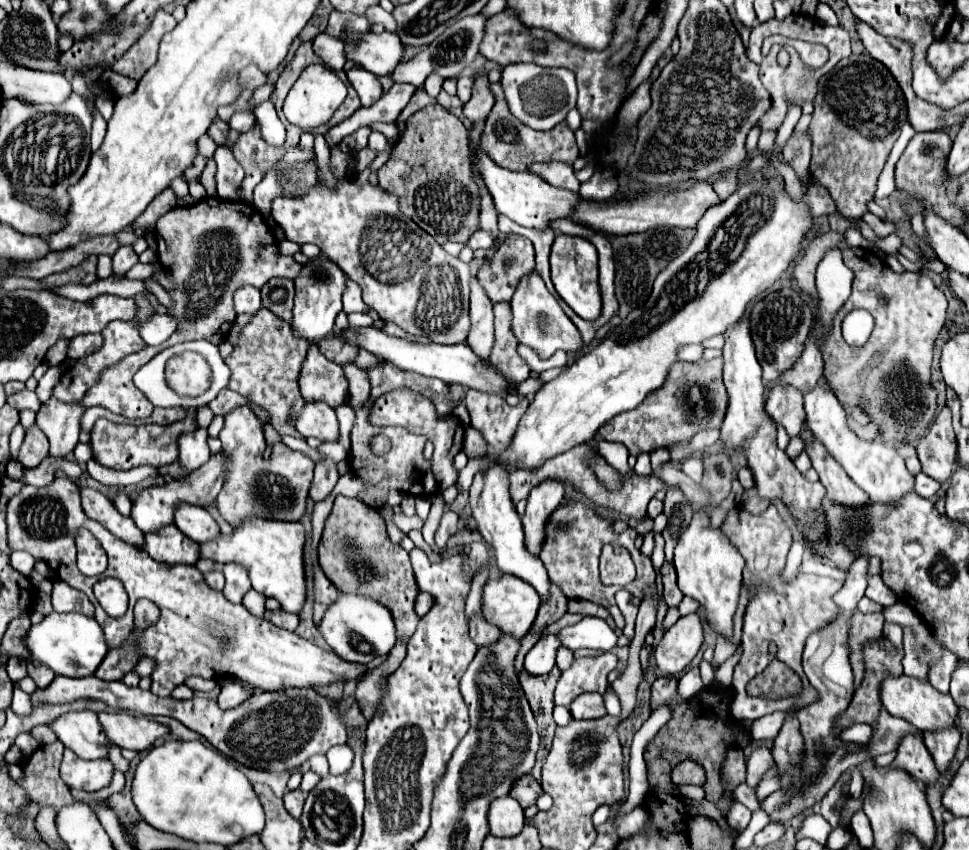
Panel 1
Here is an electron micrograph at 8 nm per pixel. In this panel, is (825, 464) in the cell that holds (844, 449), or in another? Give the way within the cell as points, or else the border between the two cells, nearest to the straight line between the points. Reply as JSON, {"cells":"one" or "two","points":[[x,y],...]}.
{"cells":"two","points":[[814,439],[819,440],[826,447],[826,450],[834,457],[834,460],[844,468],[846,474],[854,481],[854,484],[870,497],[871,503]]}

